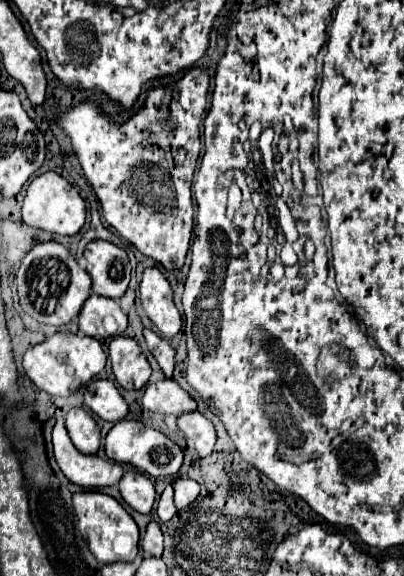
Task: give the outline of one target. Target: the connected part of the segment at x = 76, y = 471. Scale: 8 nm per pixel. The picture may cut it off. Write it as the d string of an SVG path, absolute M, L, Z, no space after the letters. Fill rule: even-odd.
M59 417L53 427L53 451L57 465L75 485L89 489L105 487L119 483L119 479L123 477L123 467L119 463L101 459L99 455L85 455L77 451L67 435L63 417Z

